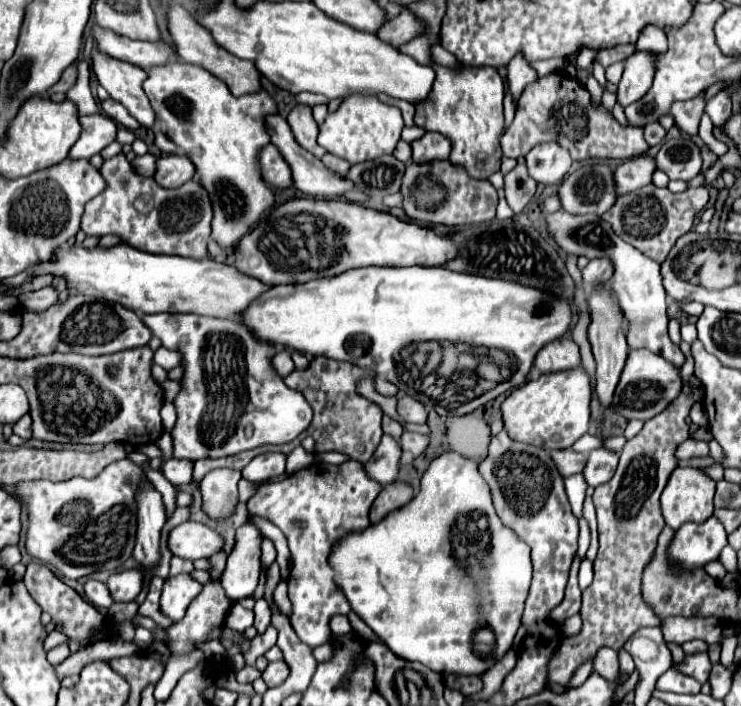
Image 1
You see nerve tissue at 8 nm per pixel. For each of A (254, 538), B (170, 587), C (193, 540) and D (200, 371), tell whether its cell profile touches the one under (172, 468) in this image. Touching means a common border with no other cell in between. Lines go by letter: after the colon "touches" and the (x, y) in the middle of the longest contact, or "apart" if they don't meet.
A: apart
B: apart
C: apart
D: touches (184, 459)

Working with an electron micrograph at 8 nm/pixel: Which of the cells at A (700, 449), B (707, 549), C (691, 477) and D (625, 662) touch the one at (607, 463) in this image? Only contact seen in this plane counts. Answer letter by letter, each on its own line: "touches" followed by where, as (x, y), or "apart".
A: apart
B: apart
C: apart
D: apart

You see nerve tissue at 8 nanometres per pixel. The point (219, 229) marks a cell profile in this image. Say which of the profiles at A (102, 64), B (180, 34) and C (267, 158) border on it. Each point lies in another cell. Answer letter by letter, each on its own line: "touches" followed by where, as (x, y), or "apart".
A: touches (148, 97)
B: touches (218, 78)
C: touches (258, 160)

